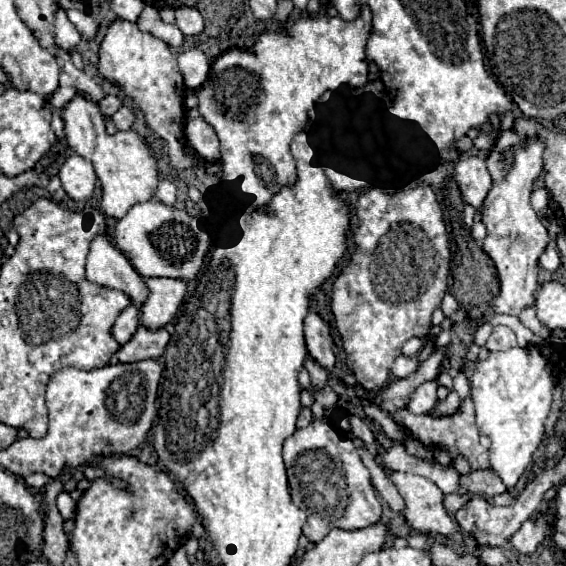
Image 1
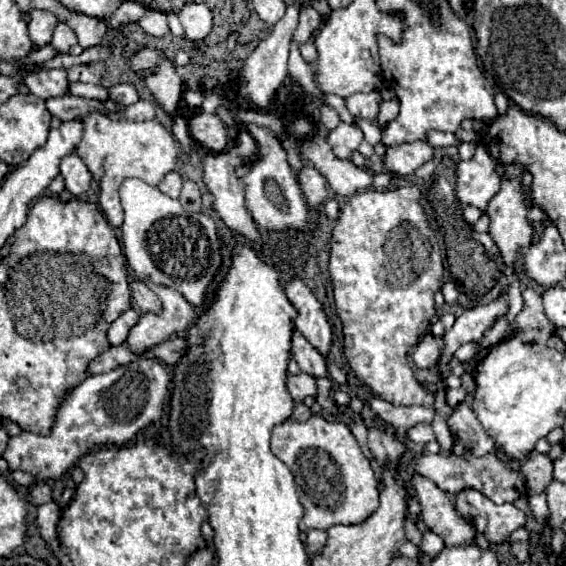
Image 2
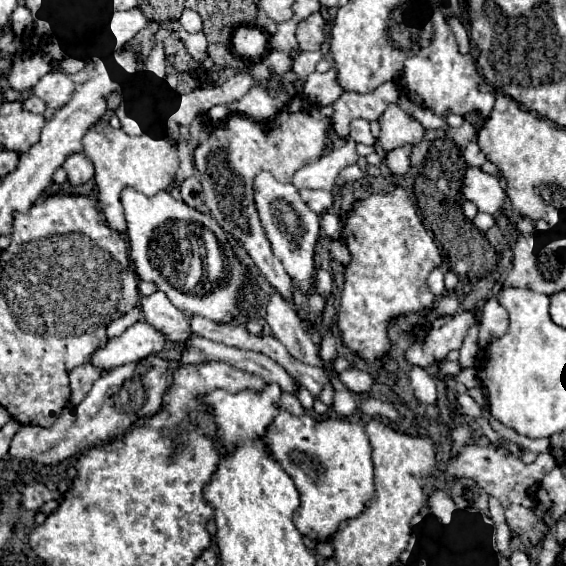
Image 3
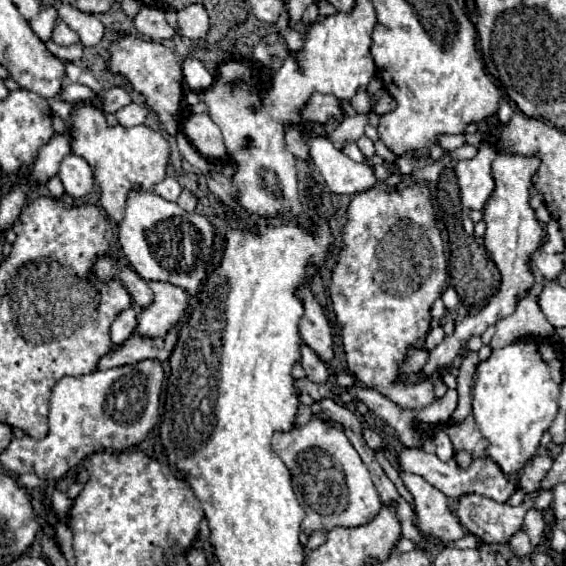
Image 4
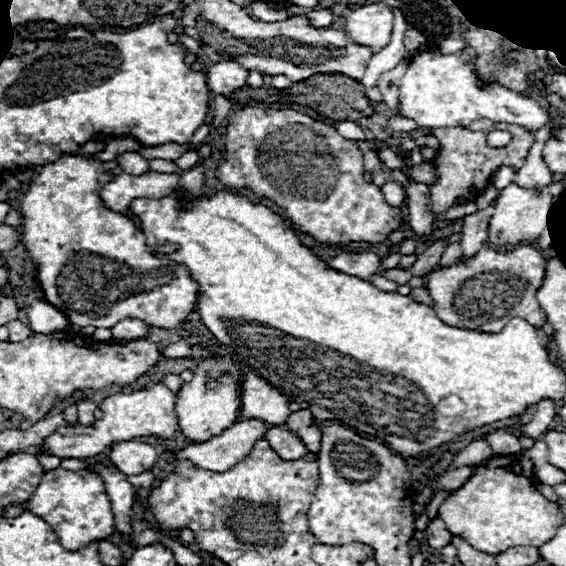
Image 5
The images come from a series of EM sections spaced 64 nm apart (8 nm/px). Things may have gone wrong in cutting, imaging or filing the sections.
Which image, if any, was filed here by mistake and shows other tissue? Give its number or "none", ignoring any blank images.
none

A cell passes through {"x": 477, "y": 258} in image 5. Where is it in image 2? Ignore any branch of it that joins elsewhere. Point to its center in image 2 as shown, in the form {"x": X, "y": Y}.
{"x": 333, "y": 479}

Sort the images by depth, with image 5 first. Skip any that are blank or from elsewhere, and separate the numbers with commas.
5, 1, 4, 2, 3

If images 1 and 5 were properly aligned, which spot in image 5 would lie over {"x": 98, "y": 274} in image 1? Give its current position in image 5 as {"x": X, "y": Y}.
{"x": 230, "y": 460}

